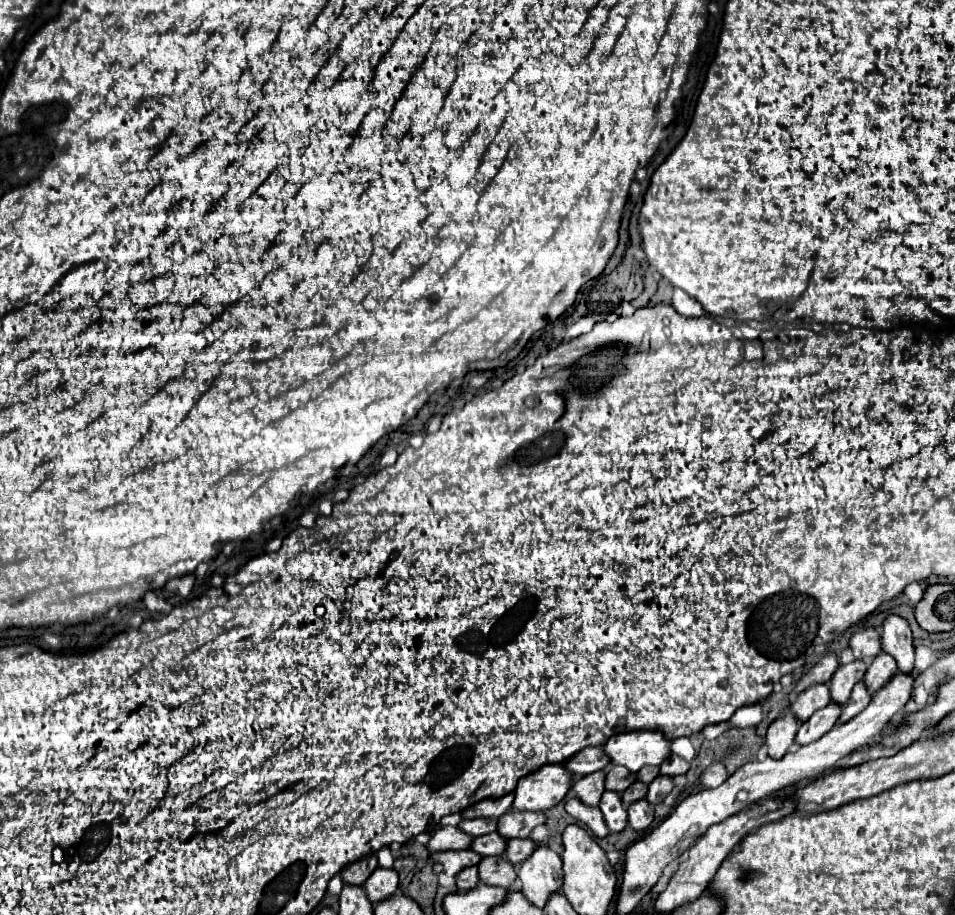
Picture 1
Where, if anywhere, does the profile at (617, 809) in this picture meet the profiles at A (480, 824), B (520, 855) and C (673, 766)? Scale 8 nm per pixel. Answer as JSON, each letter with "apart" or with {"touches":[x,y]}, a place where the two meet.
{"A":"apart","B":"apart","C":"apart"}

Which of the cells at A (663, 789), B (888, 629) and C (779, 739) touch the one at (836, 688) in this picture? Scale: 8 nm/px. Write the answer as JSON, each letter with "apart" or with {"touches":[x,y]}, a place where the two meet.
{"A":"apart","B":"apart","C":"apart"}

